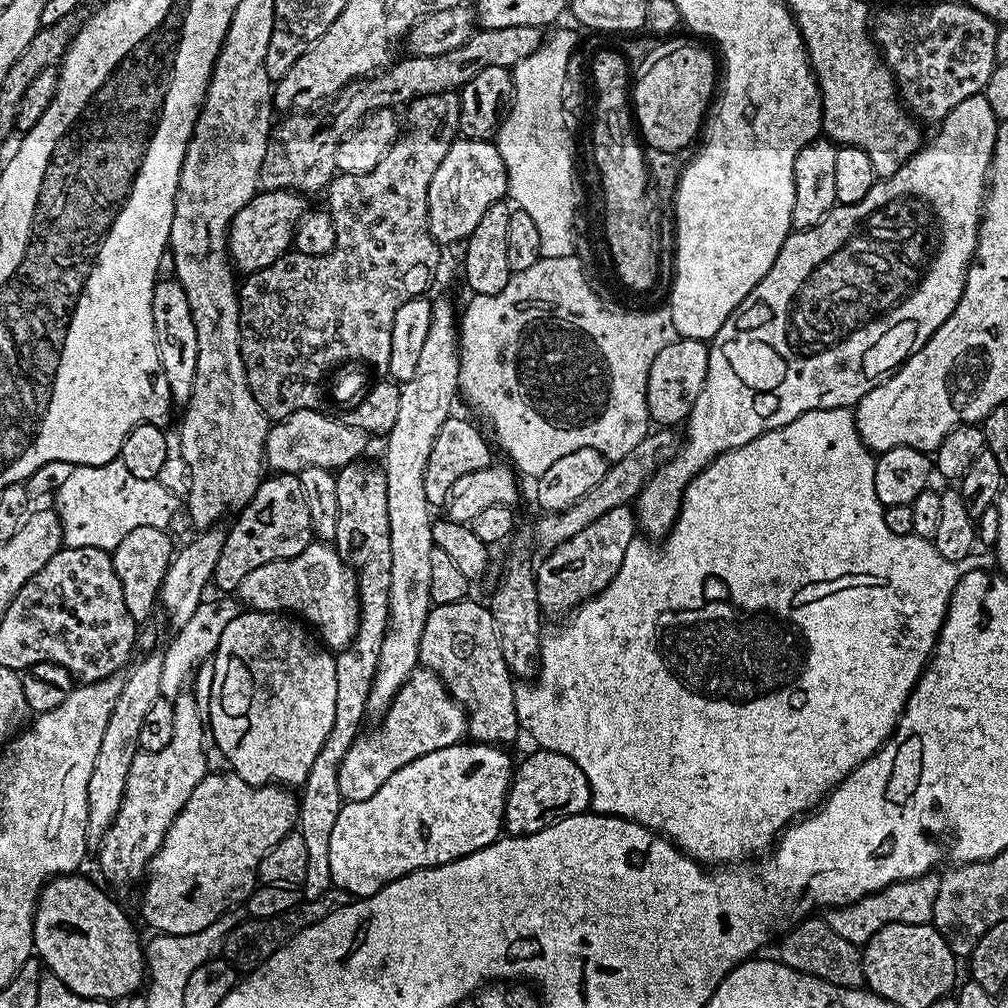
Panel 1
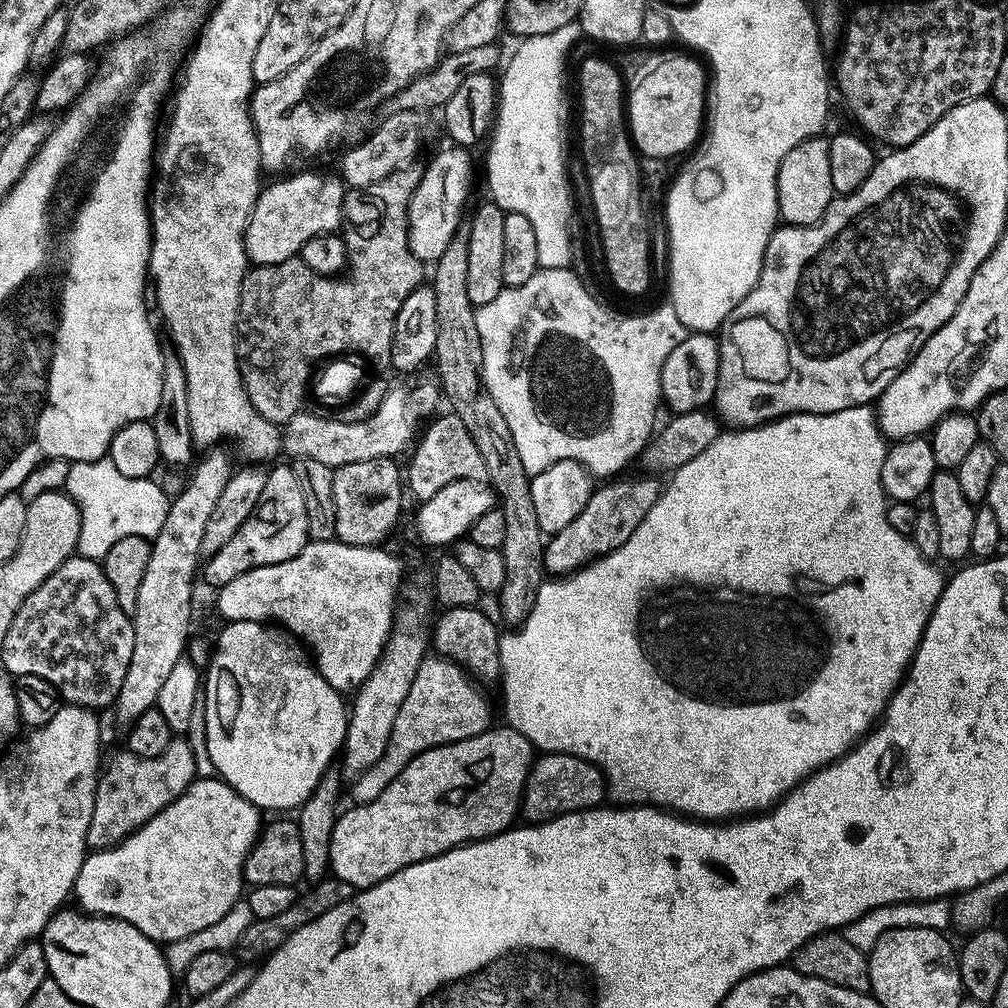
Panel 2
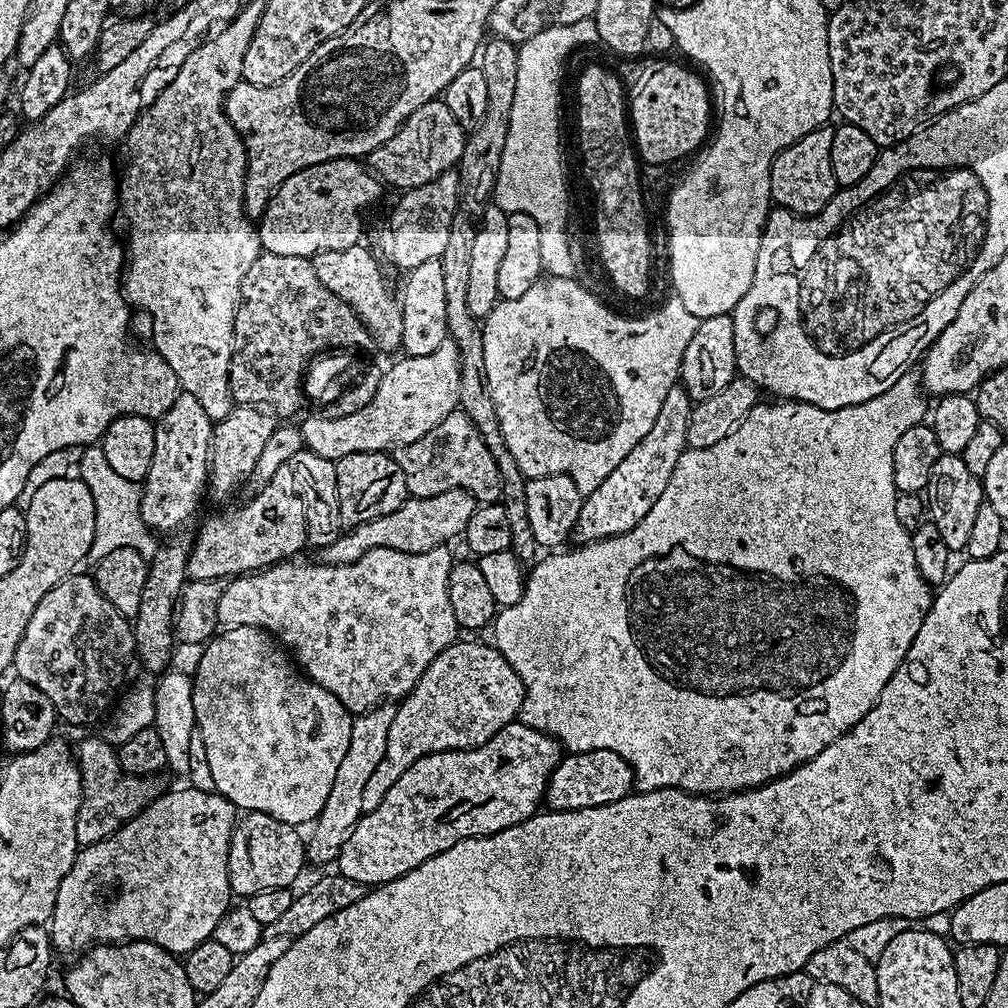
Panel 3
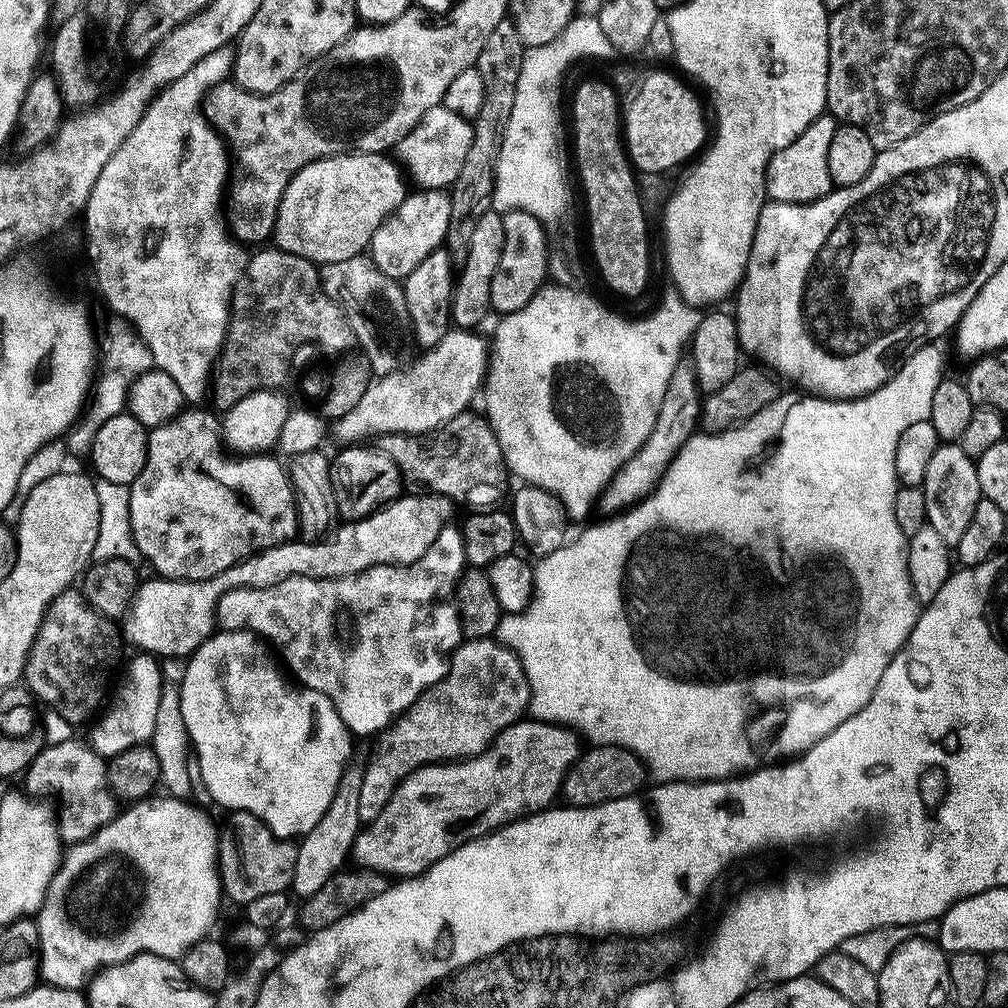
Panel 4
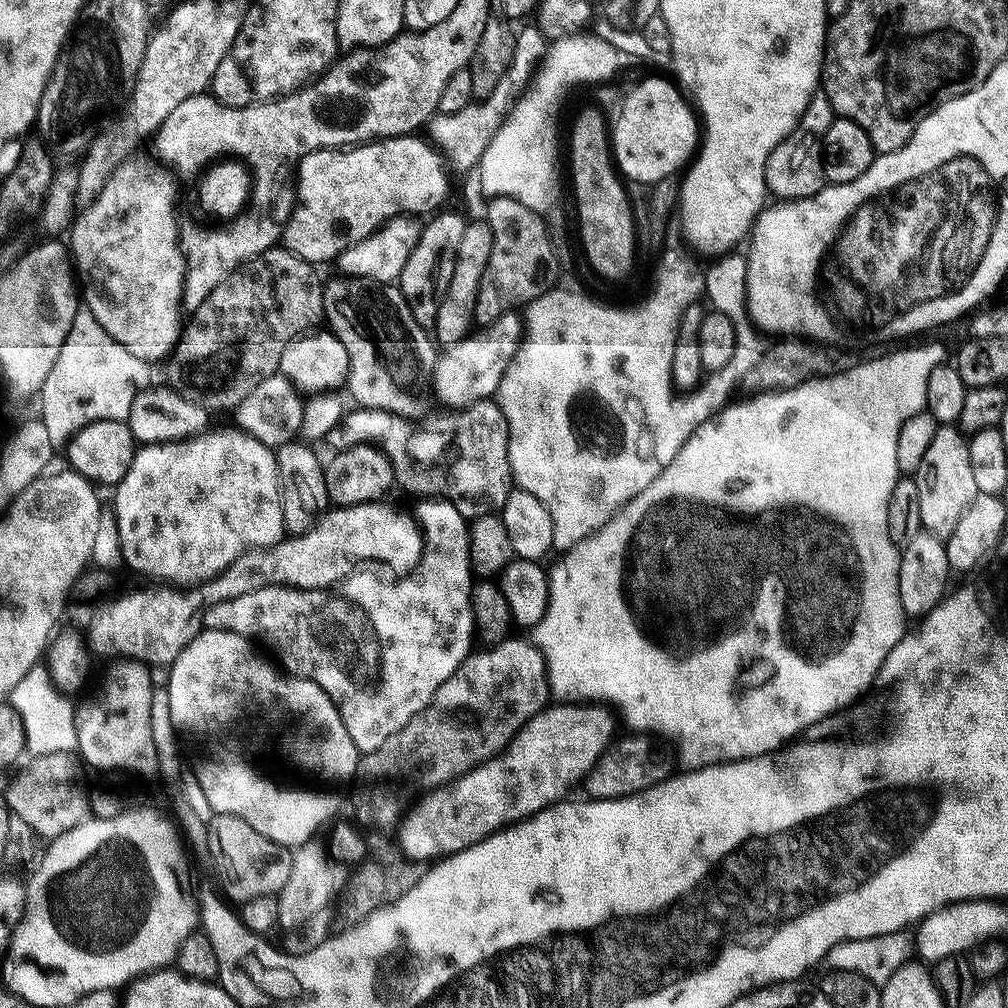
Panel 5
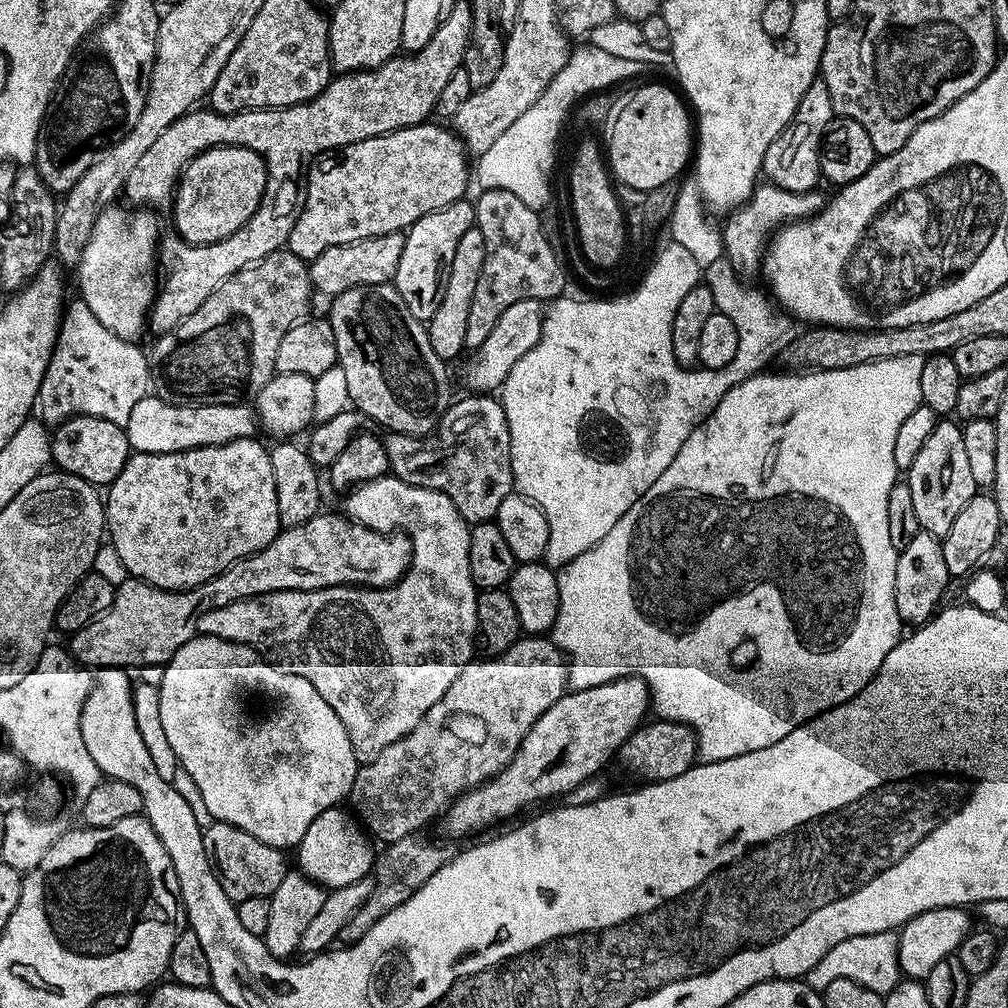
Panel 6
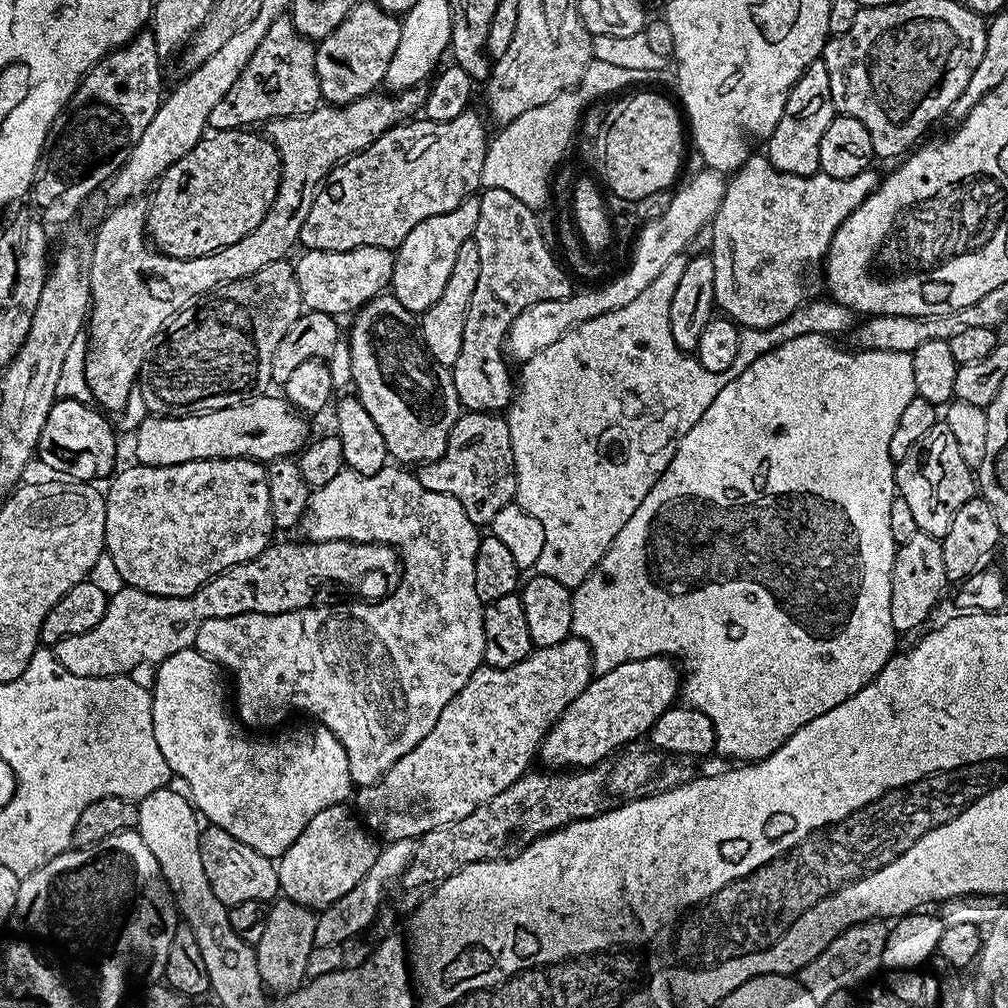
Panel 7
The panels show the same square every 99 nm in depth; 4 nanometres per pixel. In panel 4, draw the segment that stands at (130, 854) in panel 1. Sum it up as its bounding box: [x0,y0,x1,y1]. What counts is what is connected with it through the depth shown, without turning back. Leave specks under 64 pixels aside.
[23,738,114,842]

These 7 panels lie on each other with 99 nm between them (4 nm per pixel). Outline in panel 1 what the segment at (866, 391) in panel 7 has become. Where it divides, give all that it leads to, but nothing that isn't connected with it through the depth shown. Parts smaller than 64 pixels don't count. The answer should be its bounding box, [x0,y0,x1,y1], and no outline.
[514,408,994,866]

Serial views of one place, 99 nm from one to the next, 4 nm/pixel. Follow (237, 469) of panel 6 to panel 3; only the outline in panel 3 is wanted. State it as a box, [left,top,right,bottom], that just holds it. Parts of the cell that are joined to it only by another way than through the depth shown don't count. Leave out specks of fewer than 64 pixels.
[140,391,306,580]

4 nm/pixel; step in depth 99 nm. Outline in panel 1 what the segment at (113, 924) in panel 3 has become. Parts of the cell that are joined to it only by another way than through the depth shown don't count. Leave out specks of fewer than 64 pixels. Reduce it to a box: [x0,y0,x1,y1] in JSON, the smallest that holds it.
[140,771,298,936]

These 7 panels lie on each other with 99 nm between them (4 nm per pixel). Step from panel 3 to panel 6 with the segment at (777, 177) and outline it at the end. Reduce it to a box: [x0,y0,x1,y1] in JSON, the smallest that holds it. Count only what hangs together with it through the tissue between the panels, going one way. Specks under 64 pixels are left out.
[763,78,833,192]

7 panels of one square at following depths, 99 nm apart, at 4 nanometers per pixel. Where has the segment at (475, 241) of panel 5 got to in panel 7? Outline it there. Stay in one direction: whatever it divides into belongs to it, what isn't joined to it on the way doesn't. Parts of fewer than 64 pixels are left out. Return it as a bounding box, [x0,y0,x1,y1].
[418,240,479,370]

